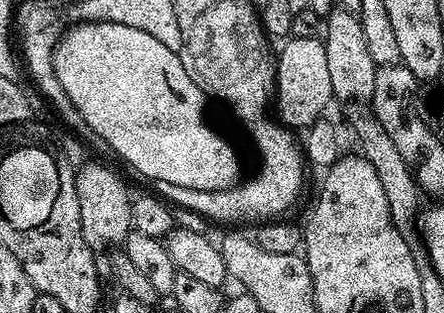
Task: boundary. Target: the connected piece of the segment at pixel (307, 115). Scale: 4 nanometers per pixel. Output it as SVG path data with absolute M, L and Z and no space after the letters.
M290 37L276 55L277 92L275 114L284 125L290 128L308 128L326 113L329 102L334 101L331 88L331 75L327 69L327 48L320 37Z

